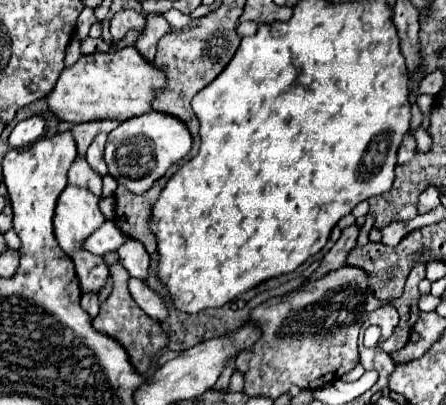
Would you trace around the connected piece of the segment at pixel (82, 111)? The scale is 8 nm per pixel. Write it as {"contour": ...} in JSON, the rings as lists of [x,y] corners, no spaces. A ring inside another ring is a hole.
{"contour":[[[127,46],[123,50],[83,54],[73,66],[61,72],[55,86],[47,94],[47,108],[61,122],[73,124],[107,118],[129,120],[151,110],[149,104],[153,102],[153,92],[161,88],[163,82],[165,76],[161,76],[161,72],[157,72],[153,64],[137,54],[135,46]]]}

